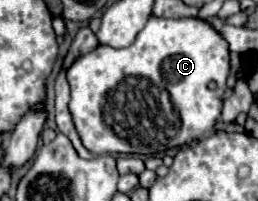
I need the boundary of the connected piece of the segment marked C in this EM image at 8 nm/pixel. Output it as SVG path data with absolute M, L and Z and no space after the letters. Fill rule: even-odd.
M150 17L146 27L138 33L136 41L130 47L124 49L114 49L108 45L98 45L92 53L80 57L70 69L68 69L68 83L70 83L70 115L72 121L76 125L76 131L84 143L84 147L94 153L94 155L114 155L114 153L138 153L138 155L154 155L154 153L162 153L166 149L172 147L180 147L186 145L198 137L202 137L204 133L212 131L214 123L220 117L220 109L222 109L222 95L226 91L226 79L230 75L230 55L228 55L228 43L222 39L222 35L208 25L206 21L198 19L198 17L188 17L188 19L160 19L160 17ZM214 81L218 87L216 91L208 89L208 83Z

